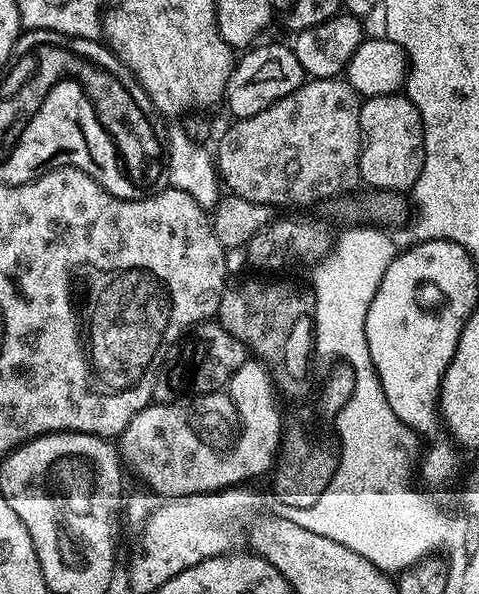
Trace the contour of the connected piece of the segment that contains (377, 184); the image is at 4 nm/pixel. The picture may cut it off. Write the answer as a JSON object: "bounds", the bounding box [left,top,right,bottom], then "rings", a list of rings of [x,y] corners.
{"bounds":[358,94,424,194],"rings":[[[405,94],[371,96],[362,100],[360,110],[362,152],[358,155],[358,175],[370,190],[406,194],[420,178],[424,166],[424,126],[420,110]]]}

